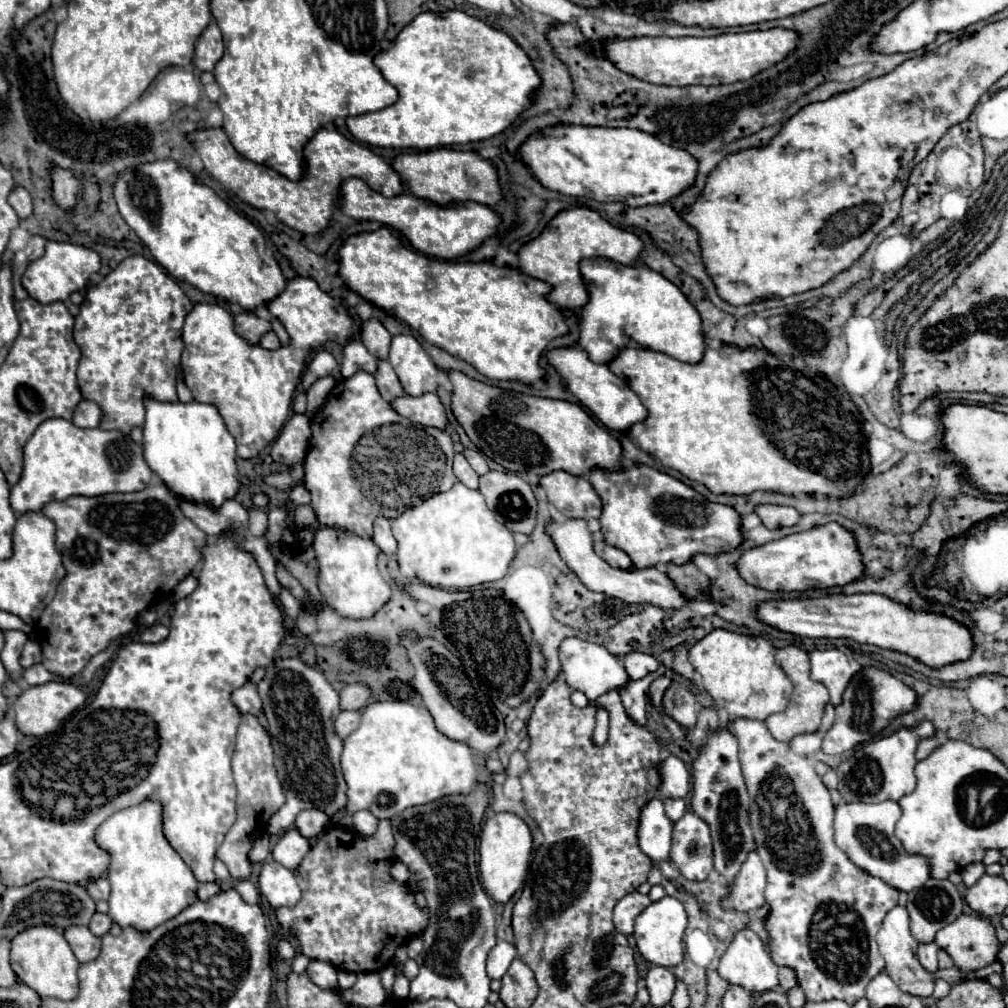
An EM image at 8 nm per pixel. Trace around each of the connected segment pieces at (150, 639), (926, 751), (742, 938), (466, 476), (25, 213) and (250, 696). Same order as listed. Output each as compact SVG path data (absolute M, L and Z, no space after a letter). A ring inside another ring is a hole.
M155 623L151 627L145 627L139 633L139 641L143 641L143 643L161 643L163 639L167 639L167 635L169 635L169 629L161 623Z
M933 737L933 739L921 739L921 741L919 741L919 747L917 747L917 751L915 751L917 761L927 759L927 755L931 755L931 751L933 751L937 745L939 745L939 743L937 743L935 737Z
M741 929L735 933L731 945L719 961L717 971L731 985L741 985L753 993L763 993L779 985L779 967L751 929Z
M457 453L455 459L453 459L453 471L455 471L457 479L459 479L463 485L467 485L469 489L477 489L477 485L479 485L479 475L471 469L471 465L467 463L467 459L465 459L461 453Z
M15 185L15 187L11 189L11 195L9 195L9 205L17 211L19 219L29 217L29 215L31 215L31 211L33 211L33 205L31 205L31 195L27 193L27 189L25 189L25 187L19 187L19 185Z
M247 681L243 687L235 689L231 693L231 701L241 713L253 713L253 715L261 713L261 699L257 693L257 685L251 681Z

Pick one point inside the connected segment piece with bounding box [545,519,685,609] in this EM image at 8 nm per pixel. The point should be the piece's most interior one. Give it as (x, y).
(573, 540)

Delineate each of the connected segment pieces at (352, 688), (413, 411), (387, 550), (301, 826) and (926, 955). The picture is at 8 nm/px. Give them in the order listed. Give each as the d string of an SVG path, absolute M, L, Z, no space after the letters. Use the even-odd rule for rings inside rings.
M361 683L345 685L345 689L339 693L339 707L341 707L341 711L359 711L367 705L369 697L371 697L369 687L365 687Z
M427 393L427 395L419 395L419 397L401 395L391 401L391 407L395 413L411 419L417 425L437 427L437 429L447 427L445 409L435 393Z
M377 517L377 519L375 519L373 541L379 545L379 549L381 549L385 555L395 555L395 551L397 551L397 541L395 541L395 537L393 537L393 533L391 533L389 519L385 519L385 517Z
M307 809L307 811L301 811L301 813L297 815L297 819L295 819L295 829L297 829L303 837L311 839L311 837L319 835L319 831L323 831L325 821L327 821L327 815L325 815L323 811L319 811L319 809Z
M919 943L919 949L917 949L917 959L919 963L927 969L927 971L937 971L937 943Z

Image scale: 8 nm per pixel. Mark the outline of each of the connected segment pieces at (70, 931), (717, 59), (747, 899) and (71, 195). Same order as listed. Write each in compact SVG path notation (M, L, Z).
M67 927L65 939L71 945L79 963L93 961L101 951L101 939L95 937L89 927Z
M767 29L767 31L753 31L753 33L725 33L717 37L639 37L639 39L615 39L605 43L607 57L625 73L643 79L647 83L655 85L729 85L743 79L751 79L759 75L759 71L765 71L773 67L775 63L781 63L791 51L799 47L801 35L795 29Z
M753 851L749 859L741 865L735 885L729 889L729 899L723 901L723 907L737 911L753 911L765 905L765 867L759 855Z
M53 169L51 171L53 181L53 199L61 209L73 209L79 197L81 181L67 169Z

